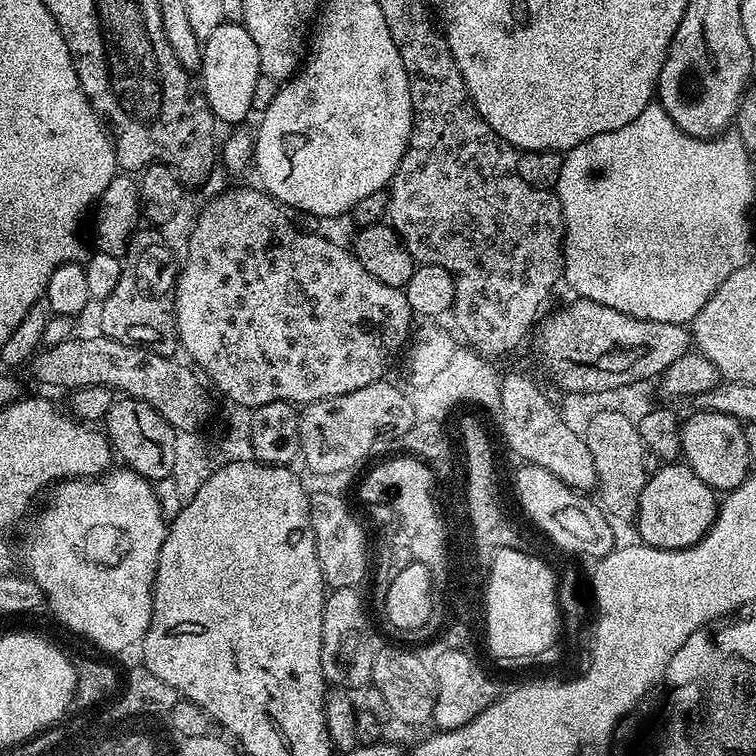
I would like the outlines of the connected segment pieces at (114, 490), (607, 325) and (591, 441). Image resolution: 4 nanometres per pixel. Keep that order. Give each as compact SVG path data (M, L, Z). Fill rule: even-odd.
M116 466L95 478L73 478L63 481L51 489L52 497L48 505L36 516L28 537L24 540L24 564L28 567L27 575L31 577L44 591L44 599L47 607L52 607L52 612L72 632L85 636L92 644L97 644L104 652L119 652L124 654L128 649L135 649L141 643L150 626L152 617L152 587L156 581L158 570L158 558L162 554L162 542L166 531L166 517L159 506L159 498L156 496L156 489L153 481L142 478L138 473L132 471L128 466Z
M573 299L569 308L556 312L553 316L545 315L540 328L540 348L548 359L550 367L556 371L556 384L567 392L598 392L614 390L616 387L630 386L631 383L663 377L678 358L693 351L691 331L685 325L674 322L654 322L636 320L633 316L622 314L610 306L602 306L593 300Z
M614 410L598 412L588 432L583 435L584 440L594 457L597 475L598 500L604 517L613 531L631 531L635 527L638 504L641 502L642 490L648 477L646 470L646 449L641 440L637 423L631 421L627 414Z

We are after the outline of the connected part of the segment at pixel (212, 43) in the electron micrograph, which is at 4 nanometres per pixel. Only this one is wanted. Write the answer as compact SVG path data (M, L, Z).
M223 22L218 25L217 29L214 30L209 37L206 37L202 40L202 47L204 53L202 54L202 58L200 59L200 70L198 73L199 79L204 79L204 89L202 89L202 95L205 100L208 102L208 108L211 110L213 114L216 115L217 121L221 125L224 124L236 124L232 126L240 126L244 119L247 116L251 117L253 115L252 111L252 103L254 102L254 85L257 84L258 78L260 75L260 63L258 62L258 46L254 46L254 38L250 38L250 34L248 33L247 28L244 27L243 24L229 24L227 22Z

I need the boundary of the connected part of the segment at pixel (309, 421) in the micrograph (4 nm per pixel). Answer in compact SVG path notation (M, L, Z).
M387 379L375 380L370 386L362 386L362 390L354 390L350 394L331 396L325 400L315 400L313 404L303 405L300 412L300 456L302 464L320 476L336 476L339 472L348 472L359 466L363 460L371 461L379 457L392 443L403 441L404 436L416 423L416 415L406 402L403 391Z

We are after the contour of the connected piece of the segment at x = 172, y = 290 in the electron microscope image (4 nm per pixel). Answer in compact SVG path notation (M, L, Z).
M137 231L122 257L122 278L114 286L114 294L100 305L100 328L103 335L126 346L145 348L164 357L175 357L180 348L176 325L176 278L178 256L159 236L159 231Z

